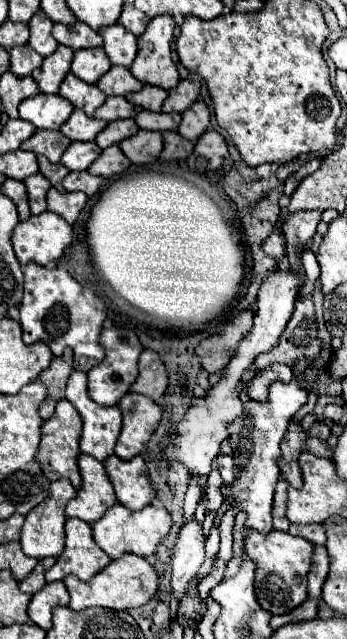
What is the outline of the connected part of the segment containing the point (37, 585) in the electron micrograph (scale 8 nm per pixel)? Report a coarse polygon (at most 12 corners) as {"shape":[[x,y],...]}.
{"shape":[[45,557],[19,583],[23,593],[37,593],[45,585],[43,573],[55,563]]}

